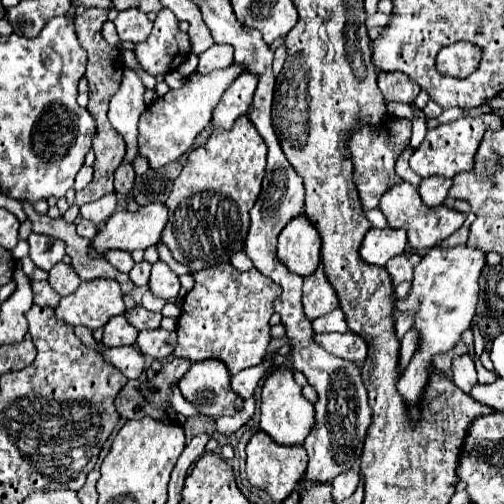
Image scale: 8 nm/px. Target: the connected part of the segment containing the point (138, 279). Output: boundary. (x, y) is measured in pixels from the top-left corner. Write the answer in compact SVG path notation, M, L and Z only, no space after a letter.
M145 260L139 262L139 264L135 264L133 270L129 272L131 282L133 282L135 286L147 286L147 284L149 284L149 274L151 274L151 264L145 262Z

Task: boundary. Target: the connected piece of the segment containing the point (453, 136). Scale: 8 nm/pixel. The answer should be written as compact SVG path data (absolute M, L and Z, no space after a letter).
M487 112L475 118L461 118L455 122L447 122L447 124L439 124L431 130L427 130L425 140L421 142L421 146L413 152L411 156L411 168L421 176L421 178L429 178L429 176L445 176L445 178L453 178L459 172L465 172L473 166L473 156L479 148L479 142L485 134L485 130L501 130L503 120L501 116L497 116L495 112Z

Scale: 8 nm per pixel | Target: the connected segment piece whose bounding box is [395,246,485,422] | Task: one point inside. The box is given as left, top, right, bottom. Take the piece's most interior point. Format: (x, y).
(443, 296)

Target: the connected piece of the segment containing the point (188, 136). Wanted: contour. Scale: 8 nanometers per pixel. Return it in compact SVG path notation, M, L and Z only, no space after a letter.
M231 64L231 68L225 70L213 70L205 76L193 72L185 78L179 90L169 90L165 96L157 98L151 106L145 108L145 112L139 118L139 154L149 160L151 168L161 168L177 160L191 148L195 136L209 124L211 114L217 102L221 100L223 92L241 72L243 68L235 64Z

